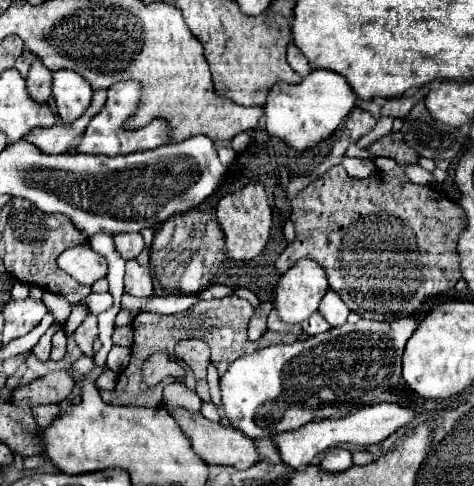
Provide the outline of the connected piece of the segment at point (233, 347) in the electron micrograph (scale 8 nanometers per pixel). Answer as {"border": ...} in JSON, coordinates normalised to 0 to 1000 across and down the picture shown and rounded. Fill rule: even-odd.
{"border":[[[492,607],[492,611],[470,611],[470,615],[445,615],[445,619],[420,619],[411,632],[411,693],[416,698],[428,698],[445,710],[445,722],[449,722],[449,751],[458,755],[462,763],[462,776],[475,767],[479,751],[487,751],[487,743],[496,743],[500,735],[513,735],[513,730],[525,730],[525,726],[538,726],[563,710],[580,710],[580,706],[618,706],[627,702],[631,693],[618,689],[618,685],[584,685],[584,681],[563,681],[563,689],[546,702],[525,702],[521,698],[521,669],[525,669],[525,656],[534,652],[534,632]]]}

